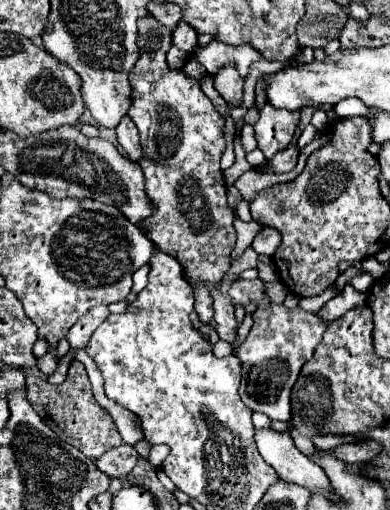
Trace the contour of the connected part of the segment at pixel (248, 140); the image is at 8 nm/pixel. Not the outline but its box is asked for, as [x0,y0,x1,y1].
[241,124,257,153]

